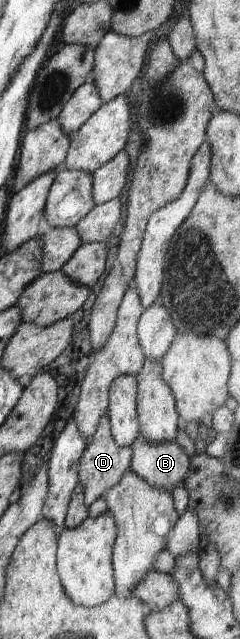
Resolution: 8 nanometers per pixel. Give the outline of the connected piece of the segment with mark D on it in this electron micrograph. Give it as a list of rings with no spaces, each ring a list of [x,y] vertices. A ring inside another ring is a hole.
[[[106,413],[99,419],[94,435],[85,444],[83,456],[79,459],[79,482],[83,485],[84,503],[88,508],[96,499],[103,496],[112,489],[125,471],[130,470],[132,459],[132,448],[130,446],[120,447],[112,437],[110,418]]]

